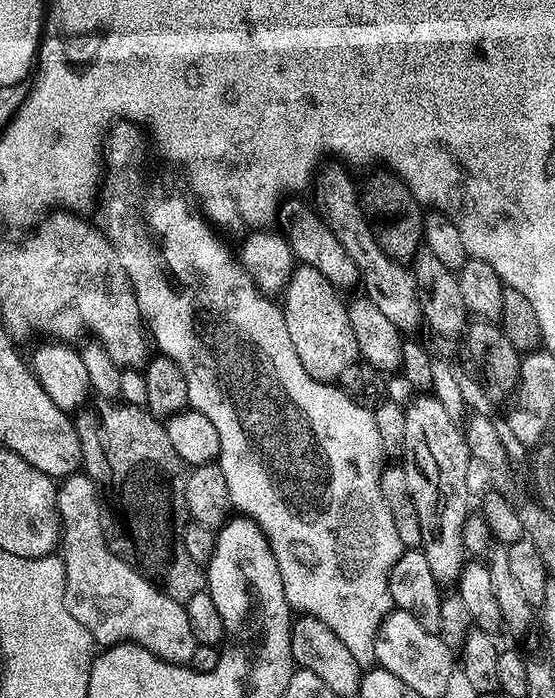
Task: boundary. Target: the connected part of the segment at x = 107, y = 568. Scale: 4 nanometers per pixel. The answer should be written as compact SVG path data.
M73 474L65 476L59 481L56 490L56 509L60 515L60 543L59 551L64 551L62 563L66 574L66 586L64 587L64 605L82 626L92 636L97 645L109 644L141 644L144 648L153 652L158 658L162 658L171 664L191 665L196 649L194 630L190 630L190 618L186 618L184 604L174 602L174 598L161 592L155 584L152 584L144 576L139 576L129 564L122 562L112 552L109 537L106 535L106 520L100 517L102 512L102 496L98 491L97 481L91 480L85 474Z

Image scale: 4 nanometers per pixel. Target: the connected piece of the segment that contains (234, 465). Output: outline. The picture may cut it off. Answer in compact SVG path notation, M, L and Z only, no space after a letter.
M240 262L228 264L228 268L220 268L220 272L224 272L224 276L220 276L220 280L204 280L204 288L232 288L232 292L184 292L184 296L168 300L168 304L164 304L164 312L160 312L160 304L152 304L152 300L148 300L140 315L143 316L147 331L150 333L151 343L155 347L157 344L160 347L157 349L163 355L182 366L182 374L186 374L189 405L195 411L206 414L210 422L214 422L214 430L218 430L220 443L218 463L222 474L226 474L226 487L230 490L232 507L237 513L254 521L262 530L262 534L266 534L274 558L278 562L278 574L282 574L282 590L286 590L289 608L297 613L318 618L318 622L326 622L326 626L330 626L330 630L334 630L334 634L338 634L338 638L342 638L342 642L350 646L350 654L358 658L361 666L371 665L374 660L374 634L379 630L385 616L394 608L388 589L388 575L394 562L398 562L398 558L406 550L404 543L398 538L394 518L390 518L386 498L382 498L380 470L385 467L386 460L382 438L378 438L378 426L374 426L371 411L361 401L349 397L348 393L335 383L316 380L310 374L306 374L306 366L302 366L298 353L294 351L294 342L290 342L283 307L279 303L272 304L273 297L261 291Z

